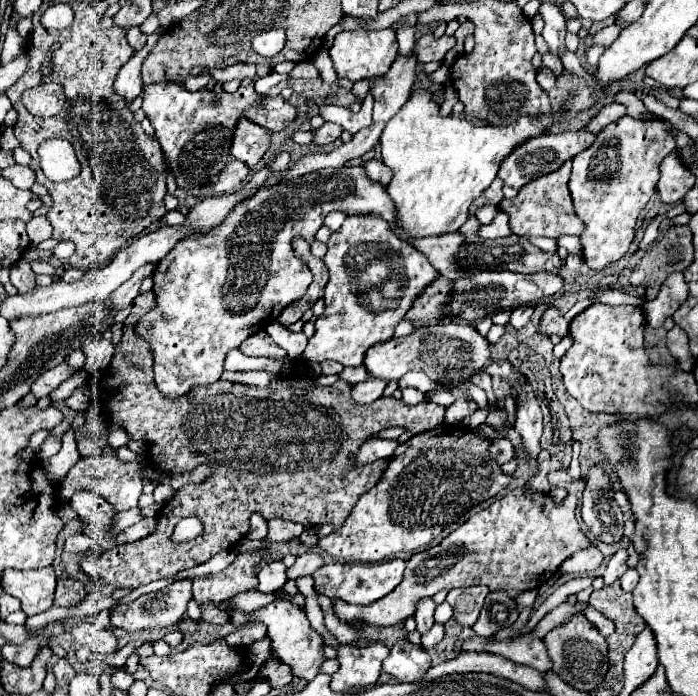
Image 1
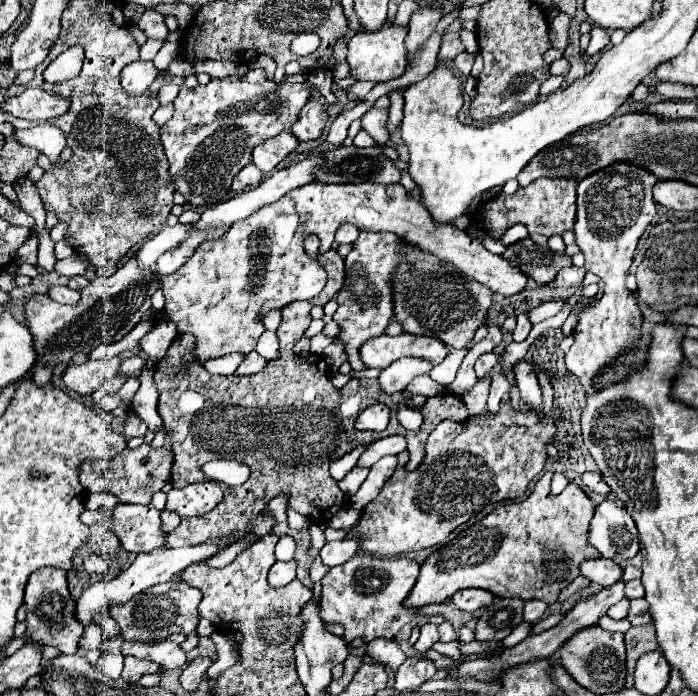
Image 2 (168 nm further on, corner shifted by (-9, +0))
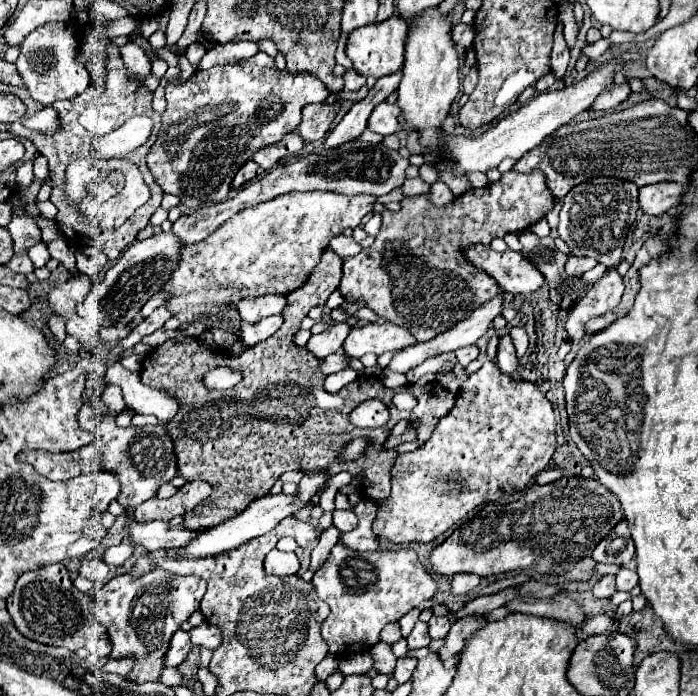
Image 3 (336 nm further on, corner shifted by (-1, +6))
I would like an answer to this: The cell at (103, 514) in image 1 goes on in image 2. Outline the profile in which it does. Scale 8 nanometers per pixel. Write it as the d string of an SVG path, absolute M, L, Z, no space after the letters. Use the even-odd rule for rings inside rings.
M117 504L113 510L113 532L127 552L151 552L163 548L167 534L161 530L161 512L149 506Z

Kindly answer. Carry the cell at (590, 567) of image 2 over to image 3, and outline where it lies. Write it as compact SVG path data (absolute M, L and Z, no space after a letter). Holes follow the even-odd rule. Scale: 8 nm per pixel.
M603 576L599 582L595 582L595 586L593 586L593 594L597 596L597 598L603 598L603 600L607 600L613 592L615 592L617 588L615 588L615 576Z

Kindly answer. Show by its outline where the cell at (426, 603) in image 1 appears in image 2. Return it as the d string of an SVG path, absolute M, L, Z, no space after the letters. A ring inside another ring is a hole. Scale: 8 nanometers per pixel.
M427 624L427 626L421 628L421 636L419 636L419 640L415 642L415 650L423 654L423 652L431 650L431 646L433 646L437 640L439 640L437 626L435 626L435 624Z

